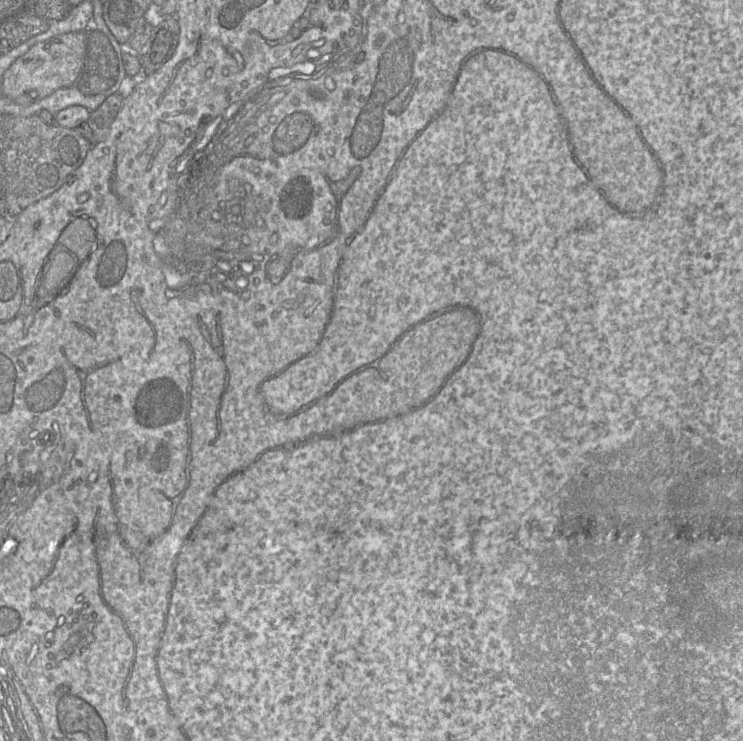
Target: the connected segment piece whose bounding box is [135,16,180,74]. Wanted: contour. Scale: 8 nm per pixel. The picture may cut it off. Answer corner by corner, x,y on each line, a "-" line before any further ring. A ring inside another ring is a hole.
166,16
152,28
151,35
141,53
135,53
139,56
142,74
152,74
172,57
179,35
180,27
175,16

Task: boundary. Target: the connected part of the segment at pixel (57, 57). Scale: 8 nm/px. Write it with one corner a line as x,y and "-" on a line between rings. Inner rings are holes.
87,31
56,35
32,46
17,58
3,75
1,91
11,101
28,106
56,90
76,85
87,53

